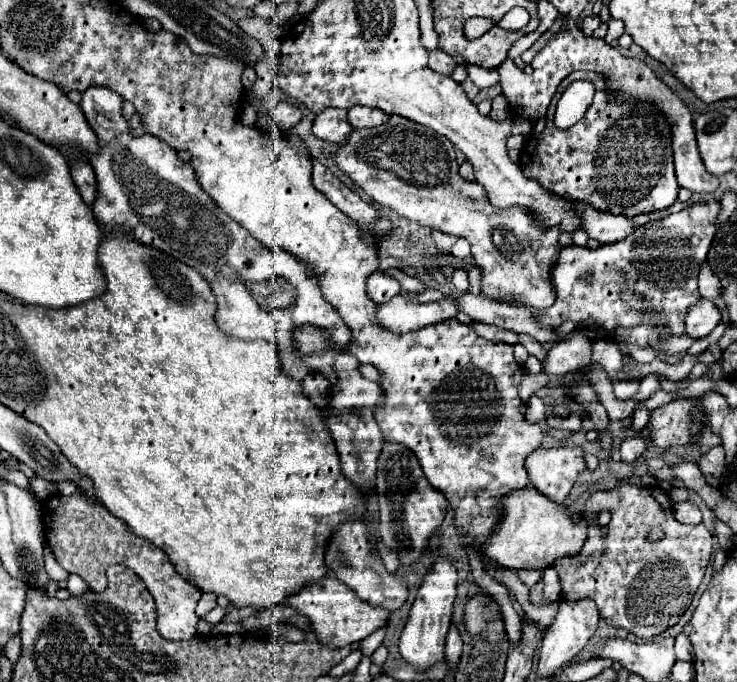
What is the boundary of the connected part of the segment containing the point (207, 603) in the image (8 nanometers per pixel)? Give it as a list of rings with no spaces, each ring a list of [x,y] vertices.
[[[203,592],[197,604],[197,616],[199,616],[199,618],[205,618],[215,606],[217,606],[217,604],[215,604],[215,594],[213,594],[213,592]]]

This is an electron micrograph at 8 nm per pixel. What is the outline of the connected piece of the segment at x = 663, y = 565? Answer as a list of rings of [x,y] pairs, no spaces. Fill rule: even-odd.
[[[621,482],[611,490],[591,494],[585,502],[585,514],[579,516],[579,520],[587,526],[587,540],[581,552],[575,556],[557,558],[553,564],[561,580],[561,598],[565,602],[591,598],[599,608],[601,620],[605,620],[609,626],[625,628],[637,638],[653,638],[679,622],[679,616],[689,608],[693,594],[703,580],[713,548],[713,534],[705,528],[705,524],[689,526],[677,522],[671,504],[665,508],[659,500],[671,500],[669,494],[659,486],[635,486],[627,482]],[[603,510],[611,512],[611,522],[607,526],[599,524],[599,514]],[[655,526],[661,528],[665,536],[663,540],[649,542],[647,534]]]

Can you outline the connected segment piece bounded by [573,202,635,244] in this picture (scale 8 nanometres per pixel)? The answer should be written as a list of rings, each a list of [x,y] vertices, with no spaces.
[[[573,202],[573,204],[577,206],[573,210],[575,210],[575,216],[583,222],[585,232],[591,238],[599,240],[601,244],[623,240],[635,228],[631,224],[631,220],[625,218],[625,216],[601,212],[601,210],[597,210],[597,208],[593,208],[591,204],[585,204],[585,202]]]

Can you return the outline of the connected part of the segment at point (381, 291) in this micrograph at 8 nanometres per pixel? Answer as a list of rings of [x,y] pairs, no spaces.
[[[373,272],[367,278],[367,294],[375,304],[381,304],[385,300],[391,300],[393,296],[397,296],[401,290],[399,282],[393,280],[391,276],[385,276],[383,272]]]

